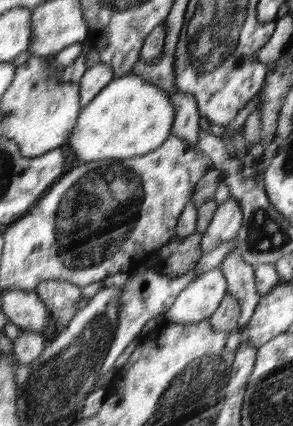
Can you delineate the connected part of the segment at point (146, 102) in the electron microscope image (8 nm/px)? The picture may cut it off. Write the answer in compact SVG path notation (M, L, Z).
M131 72L129 75L109 81L109 84L101 90L93 100L83 107L81 115L75 126L75 136L71 136L66 146L69 152L75 152L79 160L91 162L99 159L130 159L154 151L161 146L171 132L174 119L174 104L170 103L170 96L166 89L158 85L149 84L143 77Z

